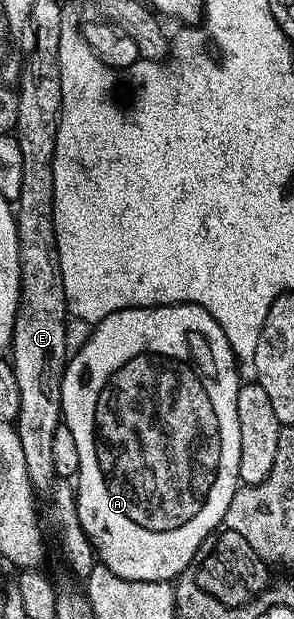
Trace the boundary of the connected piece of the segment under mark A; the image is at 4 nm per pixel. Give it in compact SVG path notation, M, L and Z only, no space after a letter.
M178 303L172 307L125 309L94 324L92 331L95 332L84 341L83 348L68 358L61 381L61 419L69 433L73 433L73 441L77 441L77 454L81 457L77 486L74 488L79 514L78 528L87 535L98 562L117 573L117 577L125 577L129 581L174 581L187 568L189 561L193 561L205 537L209 537L209 533L218 525L221 517L225 517L229 501L233 501L235 492L241 486L241 425L237 425L237 393L241 386L241 371L221 325L217 325L217 321L209 317L204 307L192 303Z

